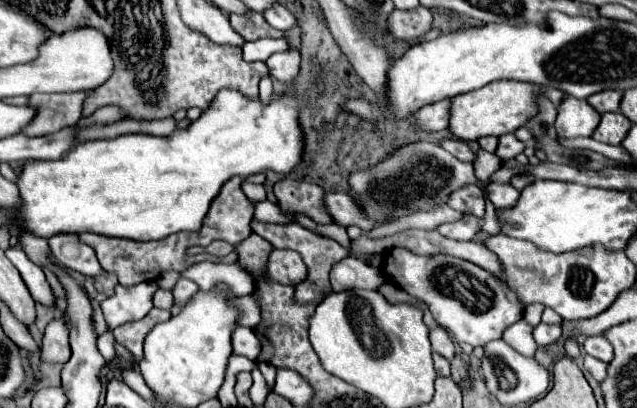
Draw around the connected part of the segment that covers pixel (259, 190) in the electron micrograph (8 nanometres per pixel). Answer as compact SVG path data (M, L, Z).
M243 181L242 190L251 203L257 203L257 201L263 201L263 199L266 199L265 187L262 184L257 185Z

